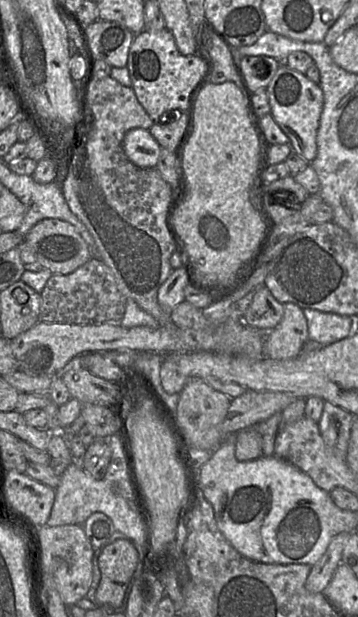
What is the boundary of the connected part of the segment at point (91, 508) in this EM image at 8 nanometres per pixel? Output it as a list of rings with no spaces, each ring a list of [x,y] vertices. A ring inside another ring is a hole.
[[[115,434],[106,436],[103,440],[111,449],[111,460],[105,476],[96,480],[73,460],[60,476],[60,484],[55,489],[55,501],[46,525],[82,525],[91,514],[102,512],[112,520],[116,531],[122,532],[133,542],[140,554],[144,541],[143,525],[134,504],[121,442]]]

